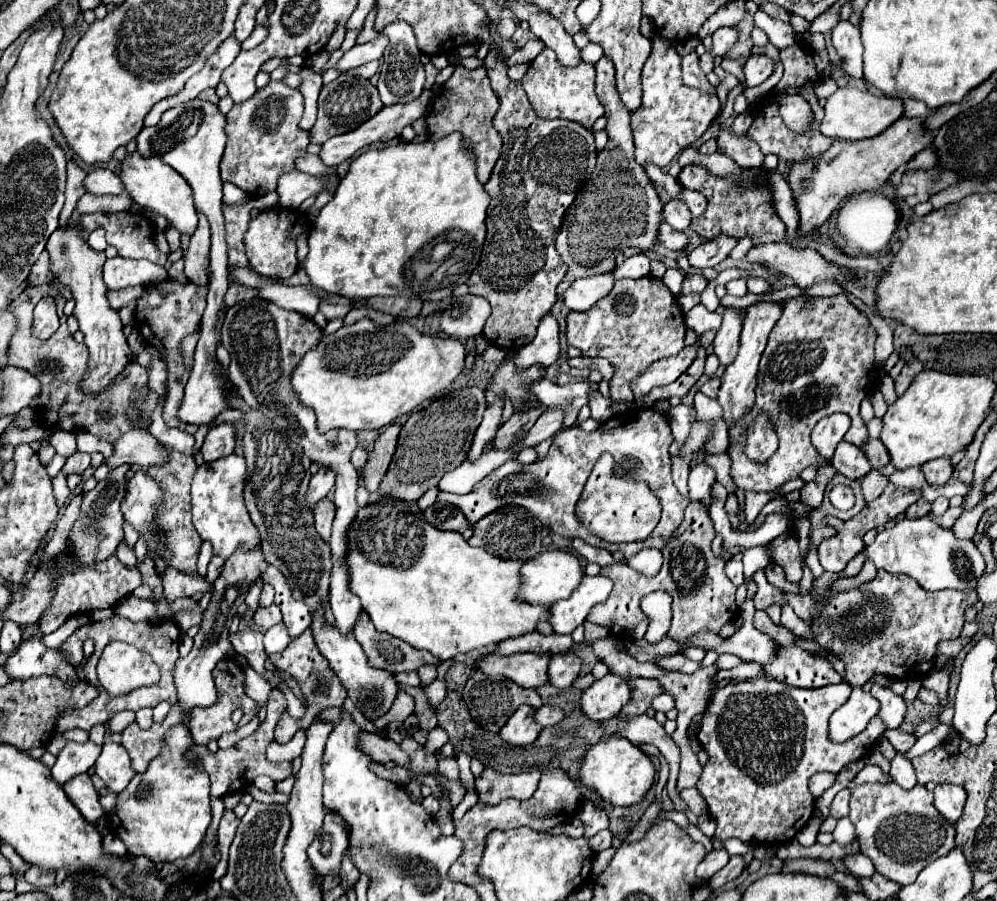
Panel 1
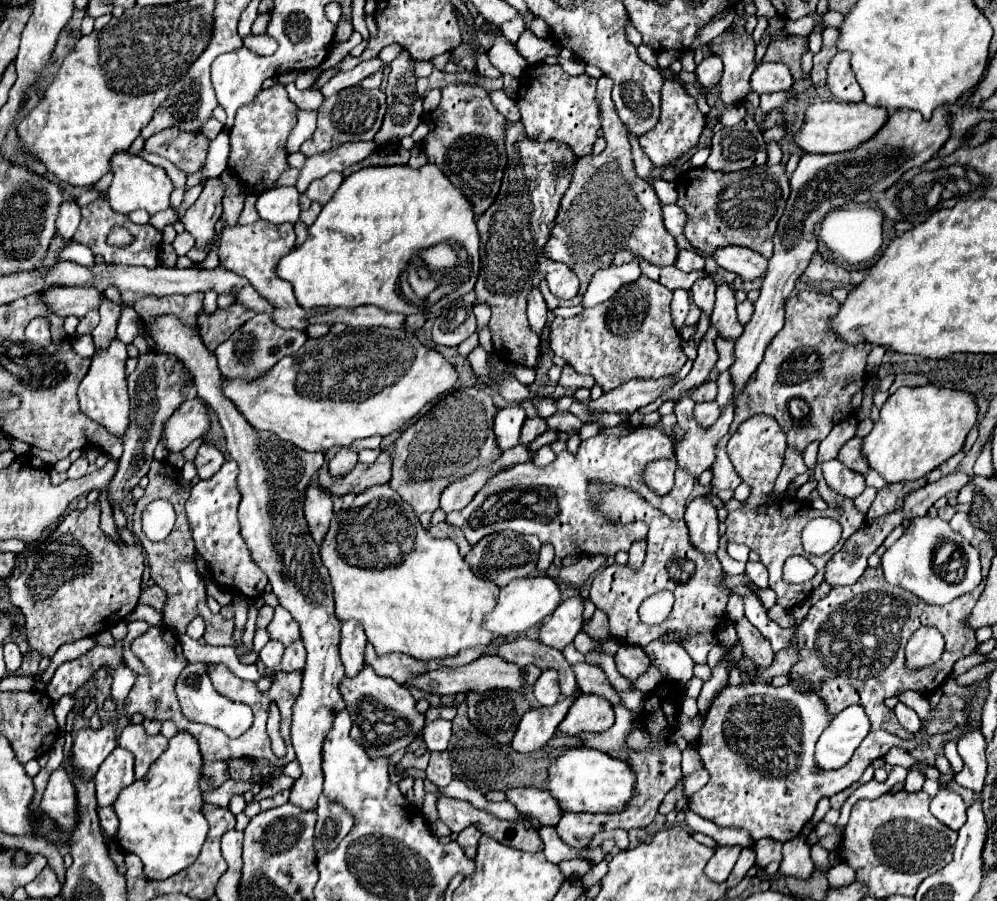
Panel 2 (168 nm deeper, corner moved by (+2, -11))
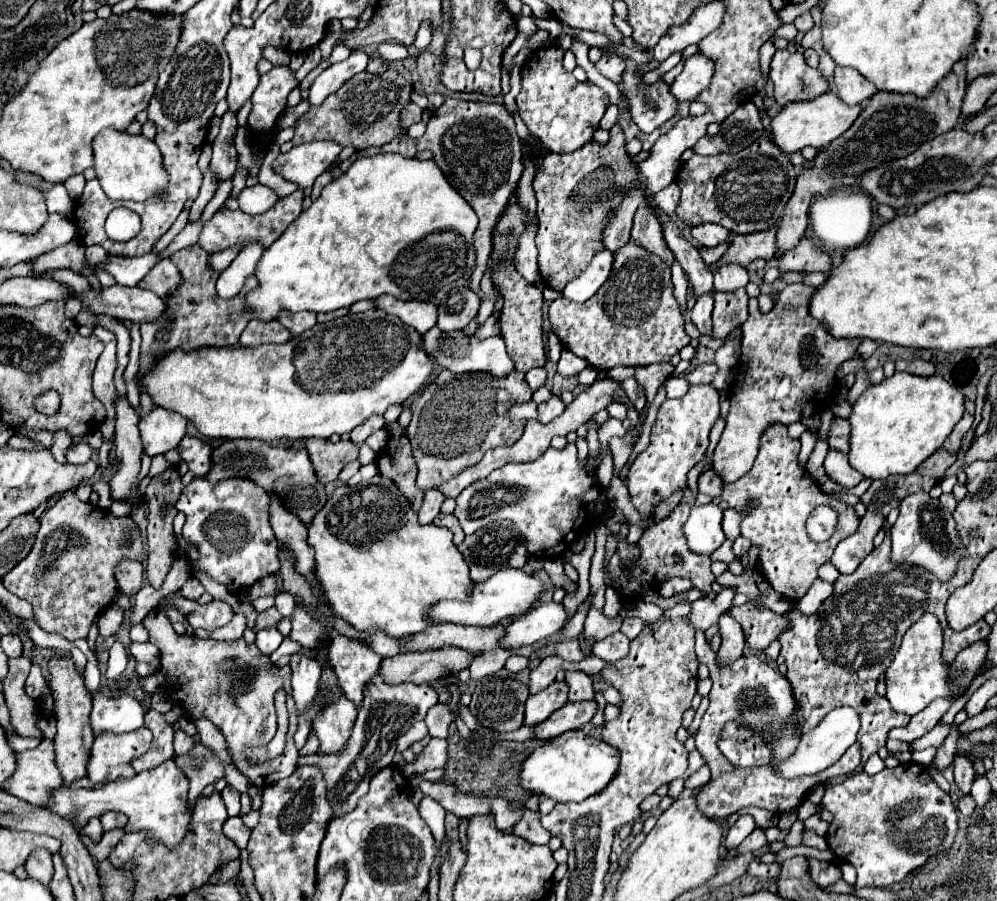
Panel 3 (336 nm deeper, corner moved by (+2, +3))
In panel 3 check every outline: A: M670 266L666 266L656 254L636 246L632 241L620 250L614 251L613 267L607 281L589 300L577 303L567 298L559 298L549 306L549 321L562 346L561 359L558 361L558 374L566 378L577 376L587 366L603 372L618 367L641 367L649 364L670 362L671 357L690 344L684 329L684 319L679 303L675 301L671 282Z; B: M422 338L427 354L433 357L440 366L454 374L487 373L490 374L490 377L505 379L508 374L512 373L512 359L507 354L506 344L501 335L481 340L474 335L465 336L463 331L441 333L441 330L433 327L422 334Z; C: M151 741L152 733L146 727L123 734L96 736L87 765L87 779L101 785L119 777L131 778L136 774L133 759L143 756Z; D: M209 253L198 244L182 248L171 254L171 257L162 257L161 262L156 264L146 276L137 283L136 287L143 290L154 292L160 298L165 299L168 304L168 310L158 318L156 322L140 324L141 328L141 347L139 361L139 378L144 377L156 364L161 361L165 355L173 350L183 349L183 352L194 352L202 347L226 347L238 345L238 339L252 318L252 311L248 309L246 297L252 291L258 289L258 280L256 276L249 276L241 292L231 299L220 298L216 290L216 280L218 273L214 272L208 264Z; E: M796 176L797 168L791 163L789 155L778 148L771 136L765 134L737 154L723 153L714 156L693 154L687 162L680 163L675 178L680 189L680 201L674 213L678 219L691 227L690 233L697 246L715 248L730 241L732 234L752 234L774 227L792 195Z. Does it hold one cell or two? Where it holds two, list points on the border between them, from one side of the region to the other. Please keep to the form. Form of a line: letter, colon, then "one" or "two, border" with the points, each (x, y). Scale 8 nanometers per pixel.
A: two, border (562, 347), (566, 347), (582, 357), (589, 364)
B: one
C: one
D: two, border (170, 257), (181, 274), (181, 280), (180, 286), (164, 298)
E: two, border (691, 229), (700, 223), (712, 222), (724, 226), (732, 233)

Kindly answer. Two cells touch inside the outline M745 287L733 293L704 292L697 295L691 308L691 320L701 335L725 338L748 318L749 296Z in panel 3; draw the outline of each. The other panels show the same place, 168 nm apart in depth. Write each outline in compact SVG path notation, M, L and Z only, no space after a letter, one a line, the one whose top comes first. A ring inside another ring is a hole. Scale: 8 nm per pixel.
M745 287L733 293L713 292L711 333L713 338L725 338L733 328L743 325L748 318L749 296Z
M713 292L697 295L691 308L691 320L701 335L712 337L712 311L714 307Z

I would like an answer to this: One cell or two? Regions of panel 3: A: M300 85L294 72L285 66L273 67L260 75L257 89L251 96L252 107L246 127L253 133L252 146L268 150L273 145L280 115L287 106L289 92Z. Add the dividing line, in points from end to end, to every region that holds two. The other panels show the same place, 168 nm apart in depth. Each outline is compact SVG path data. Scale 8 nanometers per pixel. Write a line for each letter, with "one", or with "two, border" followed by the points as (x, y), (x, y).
A: one

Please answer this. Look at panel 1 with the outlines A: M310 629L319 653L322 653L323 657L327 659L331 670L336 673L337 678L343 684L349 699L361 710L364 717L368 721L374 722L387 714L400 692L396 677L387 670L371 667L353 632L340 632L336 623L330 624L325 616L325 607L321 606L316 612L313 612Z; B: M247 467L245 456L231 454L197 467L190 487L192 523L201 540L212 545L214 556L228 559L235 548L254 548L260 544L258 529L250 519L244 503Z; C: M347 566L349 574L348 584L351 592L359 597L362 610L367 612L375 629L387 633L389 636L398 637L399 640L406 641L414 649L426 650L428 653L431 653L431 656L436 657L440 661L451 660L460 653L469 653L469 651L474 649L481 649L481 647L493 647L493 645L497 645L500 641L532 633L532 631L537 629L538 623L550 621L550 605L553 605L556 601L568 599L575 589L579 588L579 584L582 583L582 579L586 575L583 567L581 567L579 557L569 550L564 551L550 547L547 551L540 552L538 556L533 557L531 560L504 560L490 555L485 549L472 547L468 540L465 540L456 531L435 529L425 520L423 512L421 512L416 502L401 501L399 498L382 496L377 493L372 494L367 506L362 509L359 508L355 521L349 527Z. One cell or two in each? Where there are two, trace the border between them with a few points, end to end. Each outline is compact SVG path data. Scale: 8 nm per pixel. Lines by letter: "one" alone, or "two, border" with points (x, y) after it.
A: one
B: one
C: two, border (525, 561), (519, 568), (522, 584), (517, 597), (529, 603), (549, 606)

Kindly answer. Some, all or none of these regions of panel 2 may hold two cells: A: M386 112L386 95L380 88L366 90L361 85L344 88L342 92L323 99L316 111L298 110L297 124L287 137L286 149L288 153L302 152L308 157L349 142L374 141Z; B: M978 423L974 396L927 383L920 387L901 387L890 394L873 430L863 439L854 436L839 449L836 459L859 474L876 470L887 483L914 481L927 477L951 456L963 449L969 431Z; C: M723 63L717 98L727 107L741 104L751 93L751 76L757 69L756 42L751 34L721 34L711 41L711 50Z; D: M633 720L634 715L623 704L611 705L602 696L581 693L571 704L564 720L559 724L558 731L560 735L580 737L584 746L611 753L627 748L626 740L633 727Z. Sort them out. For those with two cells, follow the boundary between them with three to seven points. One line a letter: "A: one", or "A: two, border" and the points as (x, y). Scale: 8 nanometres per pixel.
A: two, border (316, 111), (315, 129), (299, 147), (300, 151)
B: two, border (863, 439), (861, 452), (864, 461), (870, 468)
C: one
D: two, border (613, 705), (614, 721), (606, 730), (600, 732), (582, 731), (577, 735)

